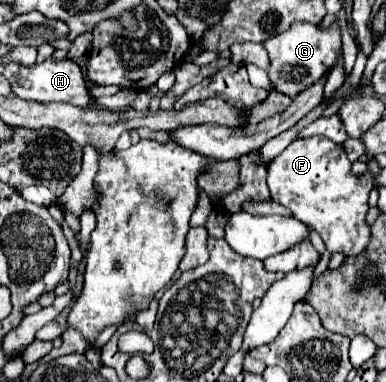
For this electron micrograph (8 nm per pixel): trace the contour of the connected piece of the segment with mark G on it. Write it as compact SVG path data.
M294 22L282 34L276 34L266 42L262 42L262 46L266 48L270 58L268 66L270 84L274 86L274 90L294 98L296 94L304 92L314 82L318 82L322 76L328 76L328 72L338 64L342 48L342 32L336 22L332 22L328 28L310 22Z

